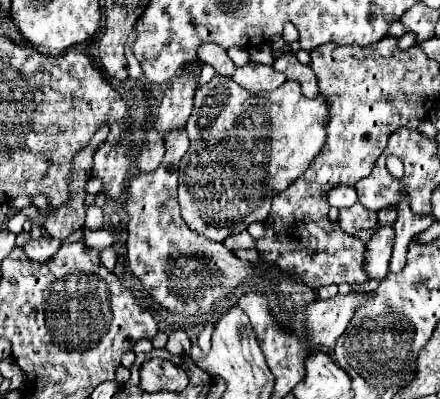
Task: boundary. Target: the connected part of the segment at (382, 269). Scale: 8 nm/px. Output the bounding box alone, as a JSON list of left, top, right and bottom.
[364,226,394,280]

